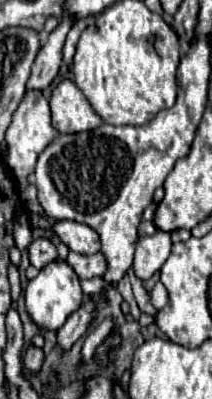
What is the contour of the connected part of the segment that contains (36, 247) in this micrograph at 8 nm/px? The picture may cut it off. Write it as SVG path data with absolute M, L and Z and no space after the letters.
M35 238L29 244L29 260L35 268L43 268L43 264L49 264L51 260L57 260L55 244L49 238Z

